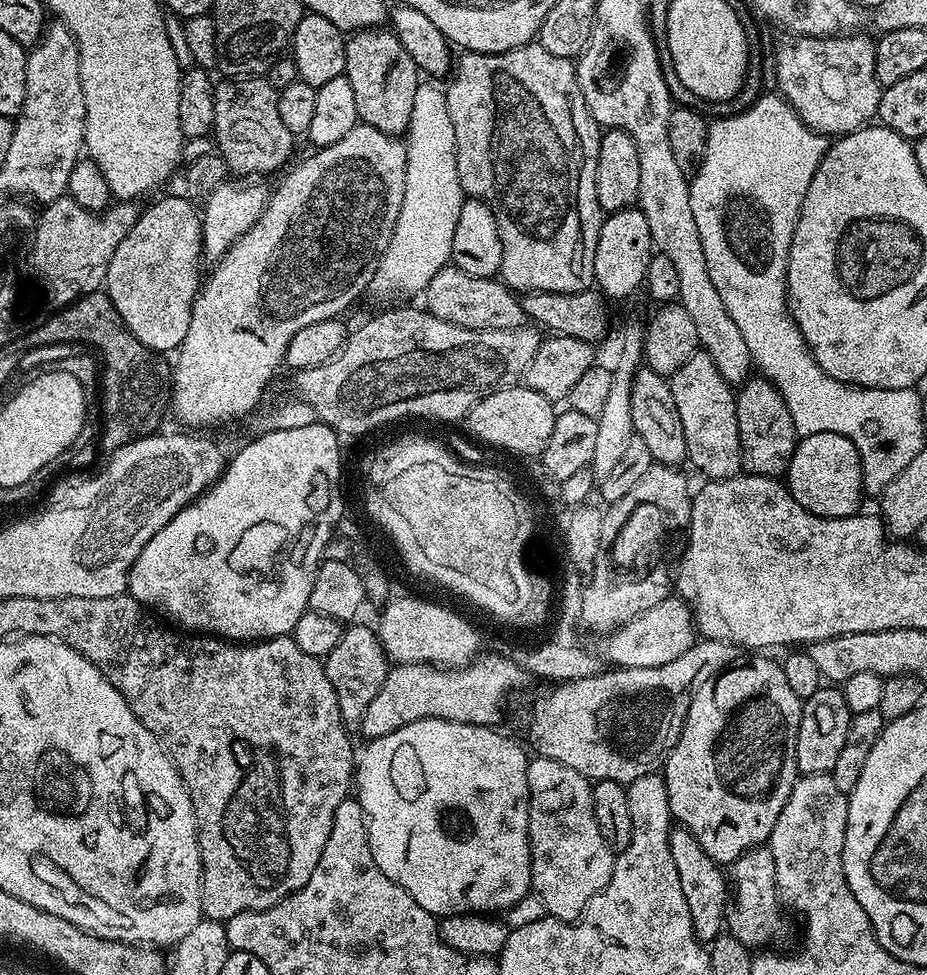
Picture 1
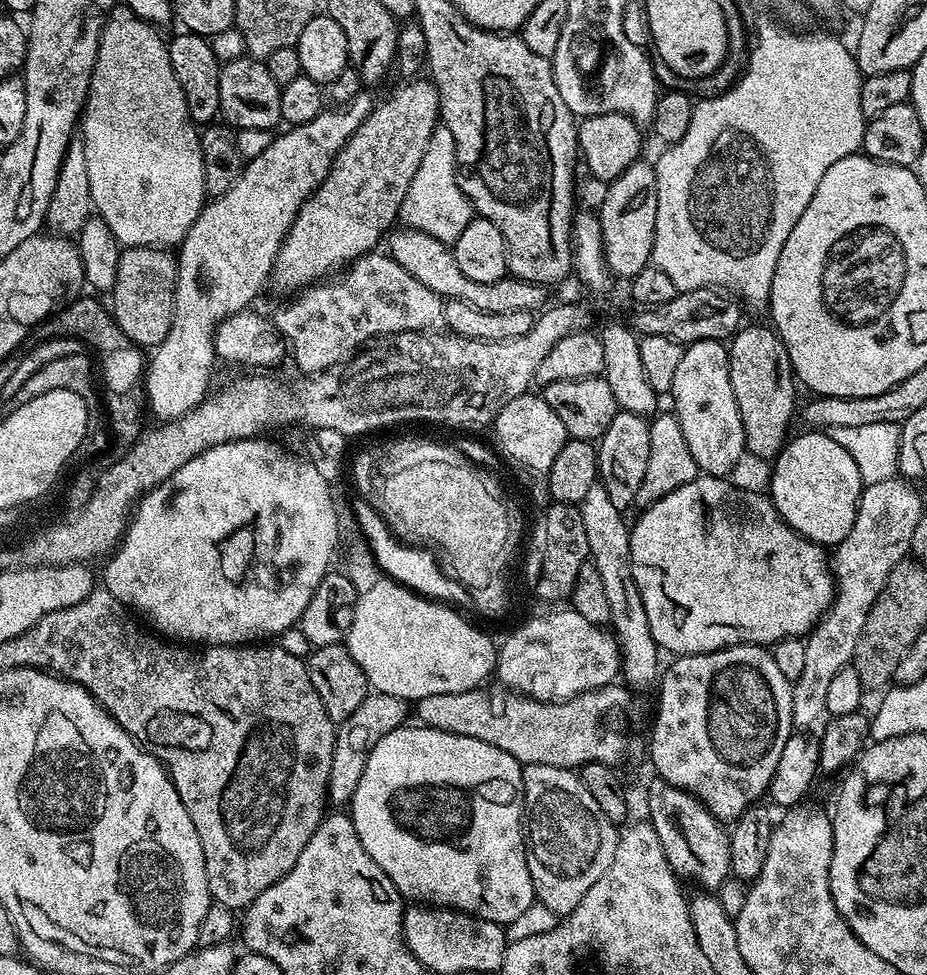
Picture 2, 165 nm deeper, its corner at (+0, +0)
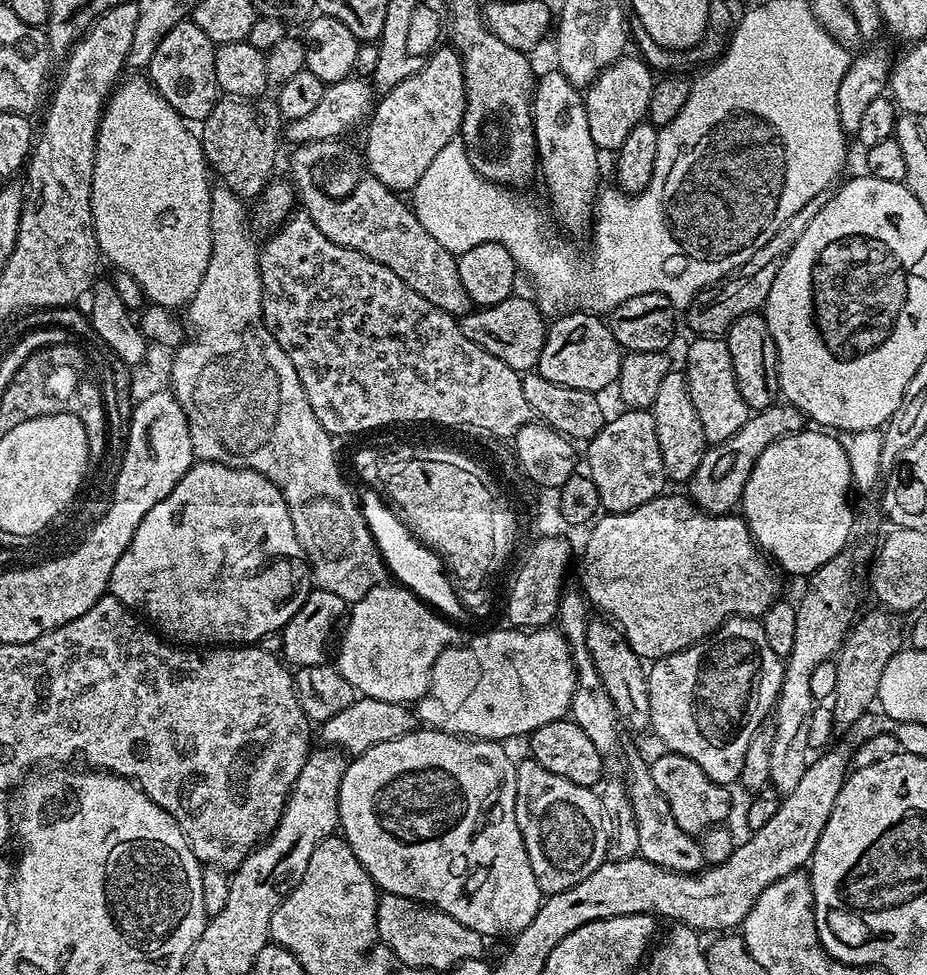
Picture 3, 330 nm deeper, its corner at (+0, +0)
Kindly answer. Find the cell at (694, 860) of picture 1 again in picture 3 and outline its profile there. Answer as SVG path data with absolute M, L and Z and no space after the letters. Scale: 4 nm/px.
M667 750L661 753L656 761L651 761L650 771L654 786L658 786L662 798L666 798L670 805L674 822L678 822L682 830L695 837L699 837L701 832L707 832L709 828L723 825L727 821L724 819L732 812L732 796L728 793L731 791L725 785L714 782L714 778L710 778L710 774L706 774L698 762L690 762L690 758Z

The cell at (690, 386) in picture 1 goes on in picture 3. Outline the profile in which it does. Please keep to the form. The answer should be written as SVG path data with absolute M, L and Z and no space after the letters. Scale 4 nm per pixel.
M701 336L693 341L688 348L686 367L690 398L694 398L694 410L698 410L705 441L714 445L738 431L747 422L750 410L746 402L742 402L742 394L738 394L738 382L734 378L734 366L730 362L727 343L715 336Z

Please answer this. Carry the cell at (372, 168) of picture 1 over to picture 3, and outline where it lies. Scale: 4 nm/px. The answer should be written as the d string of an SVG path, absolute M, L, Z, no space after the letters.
M437 47L418 74L410 74L379 97L367 121L368 145L362 148L367 171L393 192L407 193L426 174L438 150L457 139L465 110L464 61L455 48Z

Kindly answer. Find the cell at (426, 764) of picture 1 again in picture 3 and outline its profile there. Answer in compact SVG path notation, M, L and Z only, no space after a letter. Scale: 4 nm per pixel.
M424 726L402 738L378 742L378 746L370 746L370 750L359 753L344 771L342 786L338 790L339 831L348 841L350 850L354 850L358 862L362 862L362 866L370 874L377 889L381 893L398 894L402 898L417 900L419 904L442 910L450 914L450 918L458 918L462 926L470 926L470 930L485 938L515 937L516 933L526 930L526 926L534 922L534 914L538 914L542 903L542 893L534 878L534 870L530 870L530 858L526 854L524 839L516 821L516 764L504 748L507 747L503 743L494 740L469 740Z

